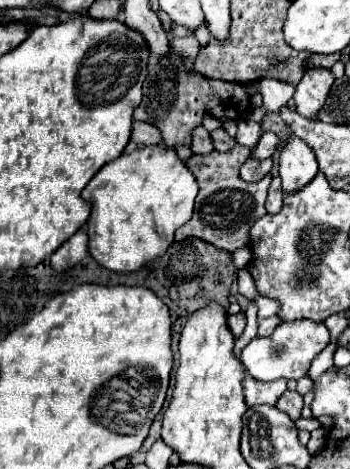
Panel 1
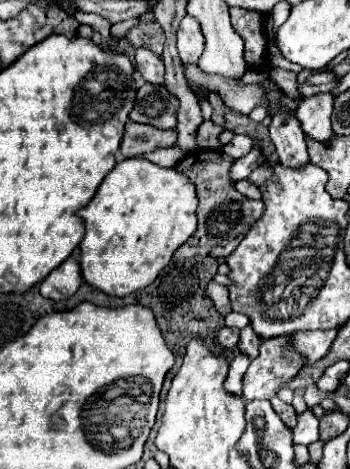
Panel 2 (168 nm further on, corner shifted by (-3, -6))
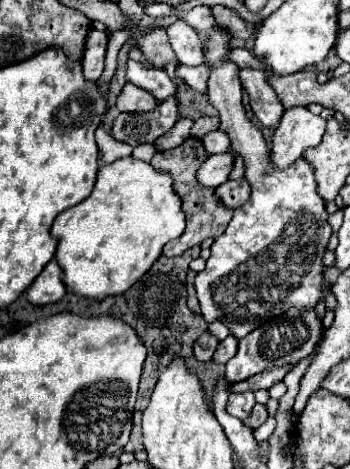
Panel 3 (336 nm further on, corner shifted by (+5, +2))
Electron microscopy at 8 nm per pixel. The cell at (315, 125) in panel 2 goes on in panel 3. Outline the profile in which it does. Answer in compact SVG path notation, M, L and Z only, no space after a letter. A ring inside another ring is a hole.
M304 106L286 110L270 144L270 162L284 170L292 166L306 150L320 144L326 120L314 116Z

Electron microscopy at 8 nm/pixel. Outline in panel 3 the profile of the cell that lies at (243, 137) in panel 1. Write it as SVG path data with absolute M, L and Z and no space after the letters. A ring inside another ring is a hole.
M214 130L214 132L210 132L210 134L206 134L206 136L202 138L202 144L204 144L206 154L212 156L212 154L228 152L228 148L230 148L230 138L228 138L228 134L222 132L222 130Z

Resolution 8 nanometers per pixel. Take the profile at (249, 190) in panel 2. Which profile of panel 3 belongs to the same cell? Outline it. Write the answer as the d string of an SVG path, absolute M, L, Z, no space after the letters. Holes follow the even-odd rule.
M242 178L242 180L228 180L222 186L218 186L214 190L214 194L218 196L218 200L226 208L236 210L250 198L250 184L248 184L246 178Z

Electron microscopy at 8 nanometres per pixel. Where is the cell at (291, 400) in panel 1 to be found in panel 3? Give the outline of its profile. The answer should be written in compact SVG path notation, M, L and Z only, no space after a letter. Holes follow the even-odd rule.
M256 404L256 406L254 406L254 410L252 410L252 414L244 420L244 426L248 426L248 428L258 428L260 424L264 424L264 422L266 422L266 418L268 418L266 406Z

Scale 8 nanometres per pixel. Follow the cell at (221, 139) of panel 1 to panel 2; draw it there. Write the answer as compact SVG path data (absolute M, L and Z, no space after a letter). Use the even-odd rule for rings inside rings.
M210 120L204 122L200 126L200 132L198 132L198 146L204 150L222 150L224 144L218 138L220 134L222 134L222 126L212 124Z

